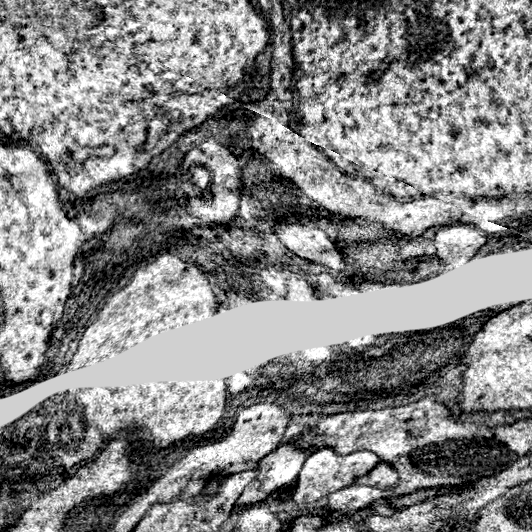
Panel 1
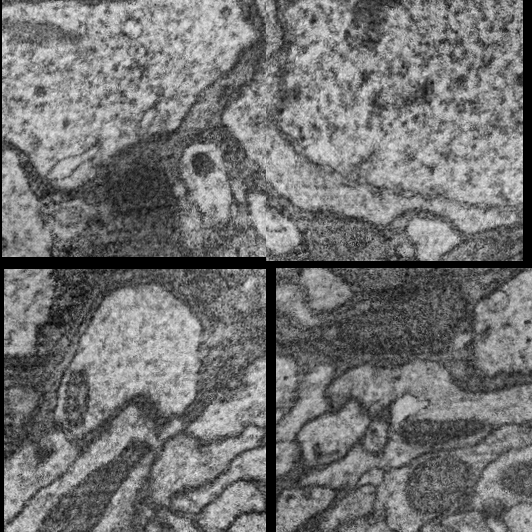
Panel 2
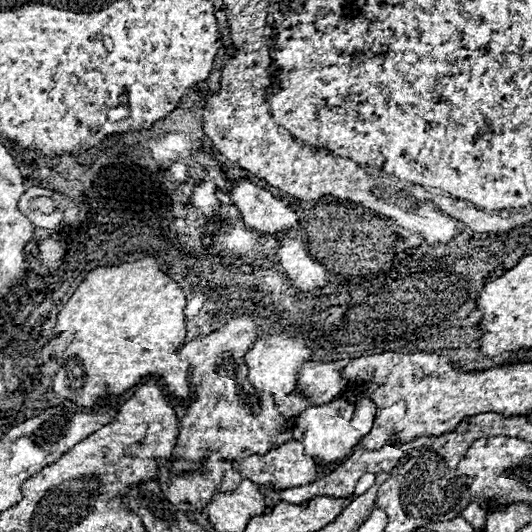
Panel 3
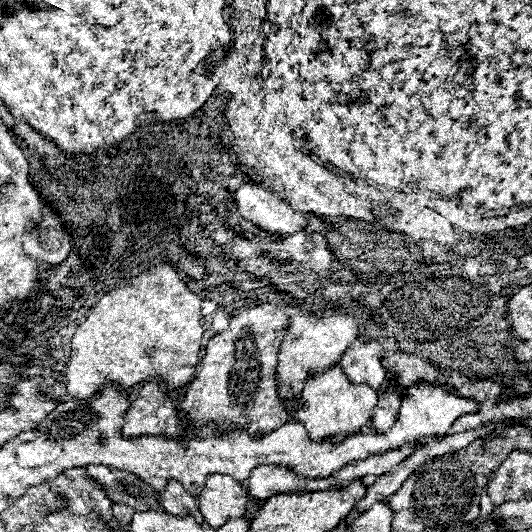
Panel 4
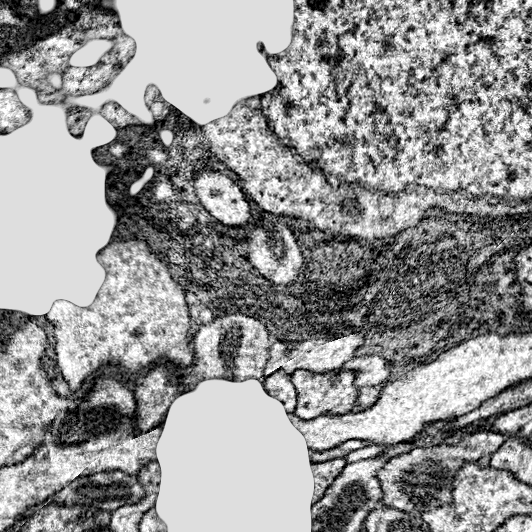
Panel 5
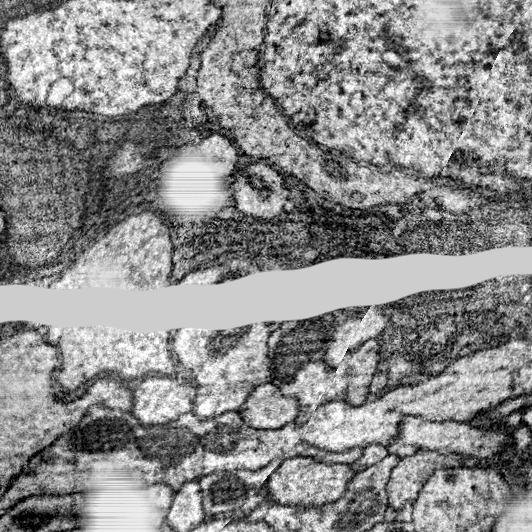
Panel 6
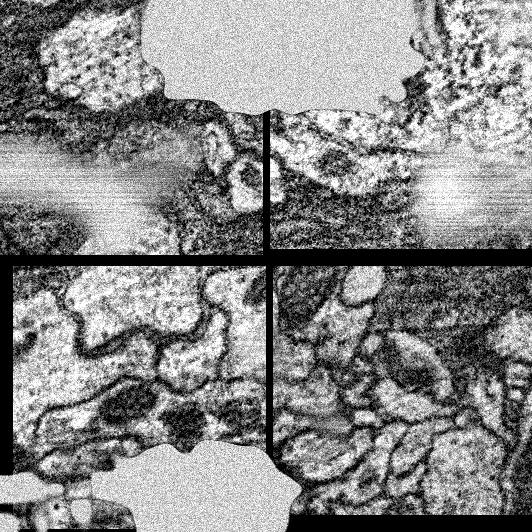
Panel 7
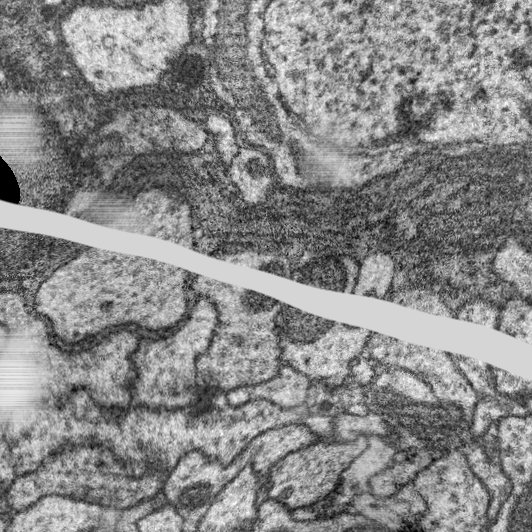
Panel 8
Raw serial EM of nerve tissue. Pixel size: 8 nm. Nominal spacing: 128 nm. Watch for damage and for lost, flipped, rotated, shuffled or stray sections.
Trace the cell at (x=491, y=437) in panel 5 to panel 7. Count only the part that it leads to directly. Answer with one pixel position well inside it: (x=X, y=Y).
(x=418, y=443)

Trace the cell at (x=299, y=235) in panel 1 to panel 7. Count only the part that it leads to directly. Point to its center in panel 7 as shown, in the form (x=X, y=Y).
(x=218, y=148)

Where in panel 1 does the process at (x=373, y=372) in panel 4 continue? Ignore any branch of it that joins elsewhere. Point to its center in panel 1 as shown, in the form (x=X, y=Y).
(x=281, y=468)

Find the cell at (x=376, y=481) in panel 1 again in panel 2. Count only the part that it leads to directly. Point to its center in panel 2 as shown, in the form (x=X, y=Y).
(x=377, y=435)

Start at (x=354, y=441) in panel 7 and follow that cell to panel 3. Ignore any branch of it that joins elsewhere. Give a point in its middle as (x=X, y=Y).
(x=289, y=523)

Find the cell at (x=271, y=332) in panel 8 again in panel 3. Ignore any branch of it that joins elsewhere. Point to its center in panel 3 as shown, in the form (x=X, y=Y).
(x=234, y=413)

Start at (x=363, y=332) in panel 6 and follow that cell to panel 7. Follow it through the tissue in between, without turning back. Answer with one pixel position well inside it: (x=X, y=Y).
(x=368, y=277)

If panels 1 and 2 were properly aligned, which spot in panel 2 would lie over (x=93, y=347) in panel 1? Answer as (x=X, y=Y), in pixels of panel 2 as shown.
(x=92, y=360)

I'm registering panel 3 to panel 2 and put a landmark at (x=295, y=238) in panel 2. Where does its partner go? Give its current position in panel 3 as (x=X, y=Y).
(x=305, y=233)

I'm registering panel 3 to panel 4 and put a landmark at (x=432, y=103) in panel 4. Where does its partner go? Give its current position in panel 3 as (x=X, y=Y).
(x=449, y=103)

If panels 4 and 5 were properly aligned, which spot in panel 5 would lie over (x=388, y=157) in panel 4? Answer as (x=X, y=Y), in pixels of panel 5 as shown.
(x=398, y=162)

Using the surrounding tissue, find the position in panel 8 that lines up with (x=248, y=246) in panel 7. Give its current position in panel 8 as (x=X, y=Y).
(x=261, y=253)

